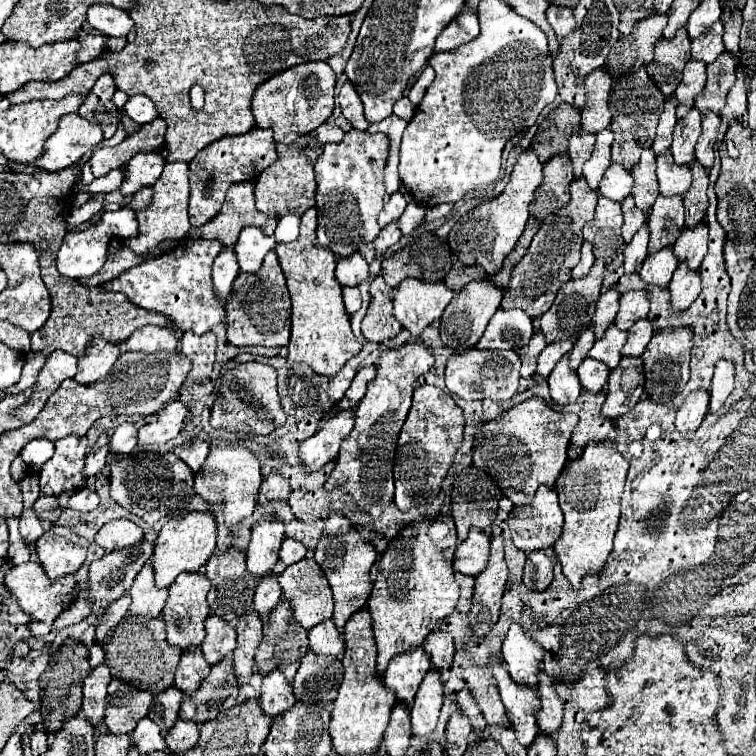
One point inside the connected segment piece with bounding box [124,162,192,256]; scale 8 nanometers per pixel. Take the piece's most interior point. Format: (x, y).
(165, 219)

